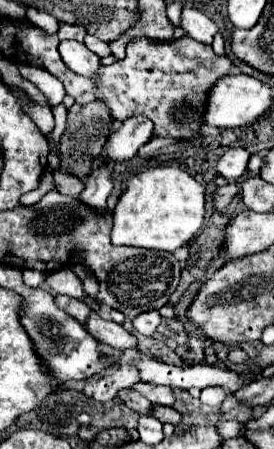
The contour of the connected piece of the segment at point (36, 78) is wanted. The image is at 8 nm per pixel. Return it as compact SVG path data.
M17 65L17 67L19 67L21 77L31 81L43 93L49 107L63 103L65 89L63 89L61 81L57 81L57 77L53 77L51 73L45 73L45 69L29 69L29 65Z

